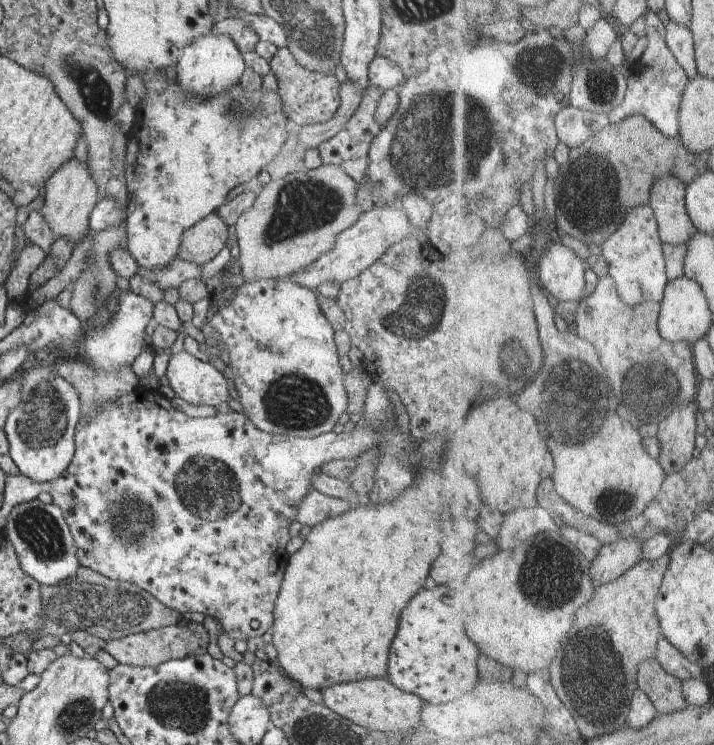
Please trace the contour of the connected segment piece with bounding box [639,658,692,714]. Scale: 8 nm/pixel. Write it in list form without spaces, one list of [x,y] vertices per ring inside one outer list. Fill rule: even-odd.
[[[659,658],[642,663],[639,683],[652,696],[661,714],[683,711],[692,706],[685,693],[685,681],[670,674]]]

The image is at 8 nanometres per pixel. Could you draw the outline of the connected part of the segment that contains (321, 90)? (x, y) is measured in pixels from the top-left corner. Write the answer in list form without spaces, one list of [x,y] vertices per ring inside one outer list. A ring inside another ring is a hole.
[[[279,47],[269,61],[270,70],[278,82],[277,93],[282,99],[282,112],[287,120],[294,120],[302,125],[328,122],[340,106],[341,84],[334,73],[310,71],[296,63],[295,52],[289,47]]]

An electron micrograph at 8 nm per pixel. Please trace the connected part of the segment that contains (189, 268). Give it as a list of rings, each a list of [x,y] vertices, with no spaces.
[[[176,258],[164,268],[156,270],[144,270],[139,268],[138,274],[145,276],[151,282],[154,282],[162,290],[179,289],[186,280],[202,278],[202,267]]]

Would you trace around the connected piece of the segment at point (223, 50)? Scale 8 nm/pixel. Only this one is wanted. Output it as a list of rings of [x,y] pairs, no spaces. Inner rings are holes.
[[[210,33],[192,40],[184,48],[177,62],[176,77],[172,82],[186,98],[190,98],[190,96],[198,98],[198,100],[214,98],[218,94],[226,92],[228,88],[236,86],[246,67],[243,54],[228,36]]]

